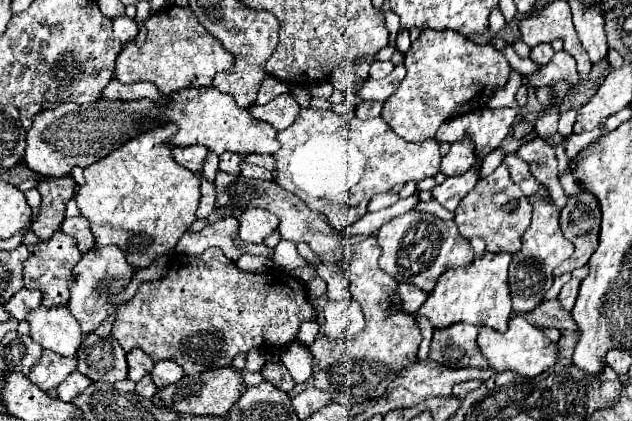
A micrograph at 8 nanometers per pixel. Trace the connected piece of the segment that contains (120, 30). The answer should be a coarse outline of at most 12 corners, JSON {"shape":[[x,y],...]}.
{"shape":[[128,16],[112,20],[114,36],[122,44],[138,36],[136,22]]}

